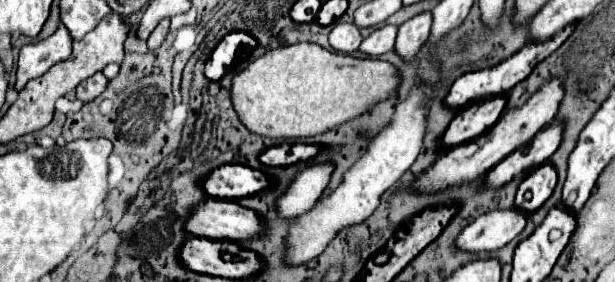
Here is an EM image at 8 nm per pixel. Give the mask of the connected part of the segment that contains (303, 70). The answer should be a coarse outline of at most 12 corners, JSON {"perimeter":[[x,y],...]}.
{"perimeter":[[315,43],[231,87],[243,125],[315,137],[395,97],[399,69]]}

